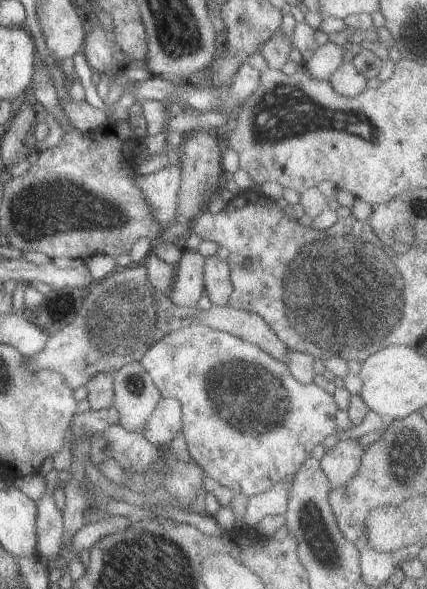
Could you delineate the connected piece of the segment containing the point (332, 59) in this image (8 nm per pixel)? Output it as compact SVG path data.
M333 42L318 45L313 55L302 61L301 68L315 79L327 80L329 75L341 65L345 47Z

